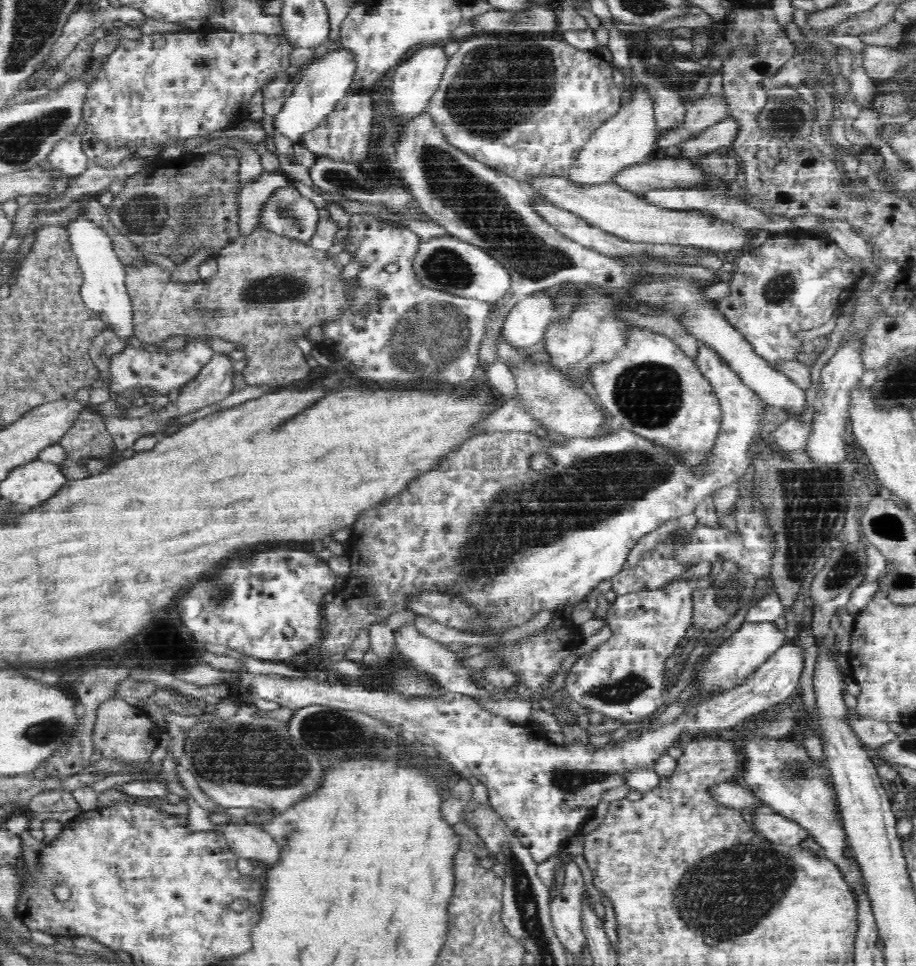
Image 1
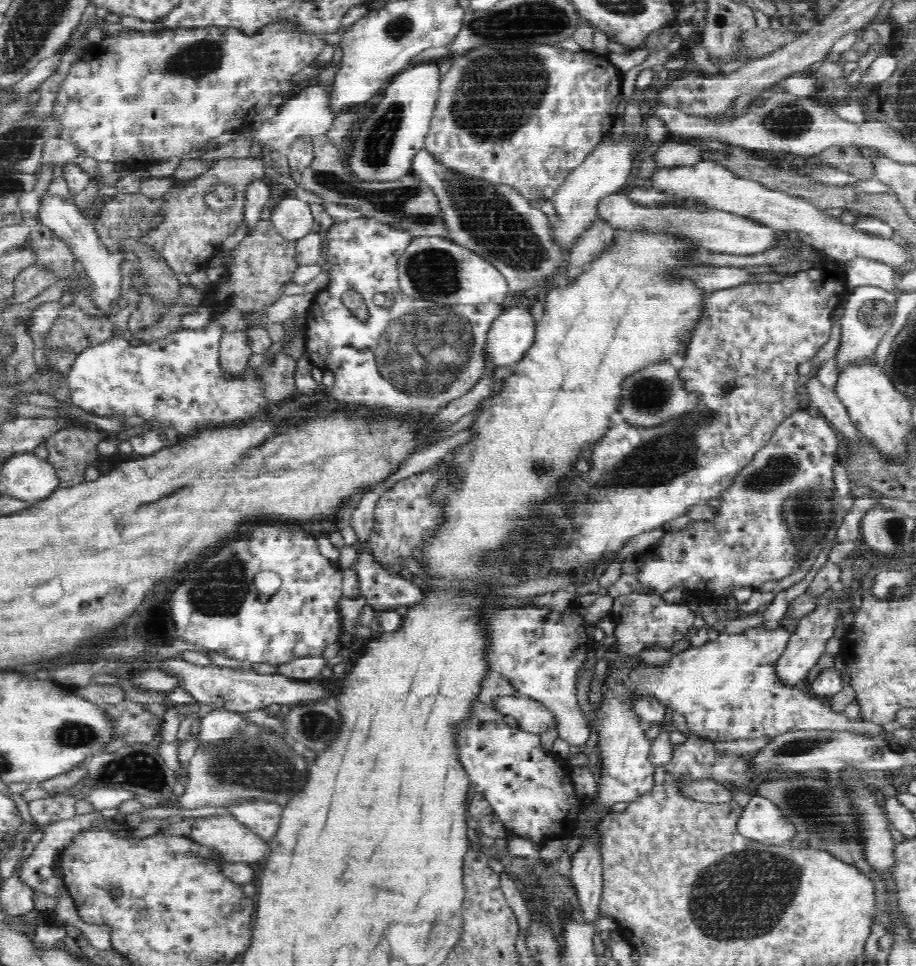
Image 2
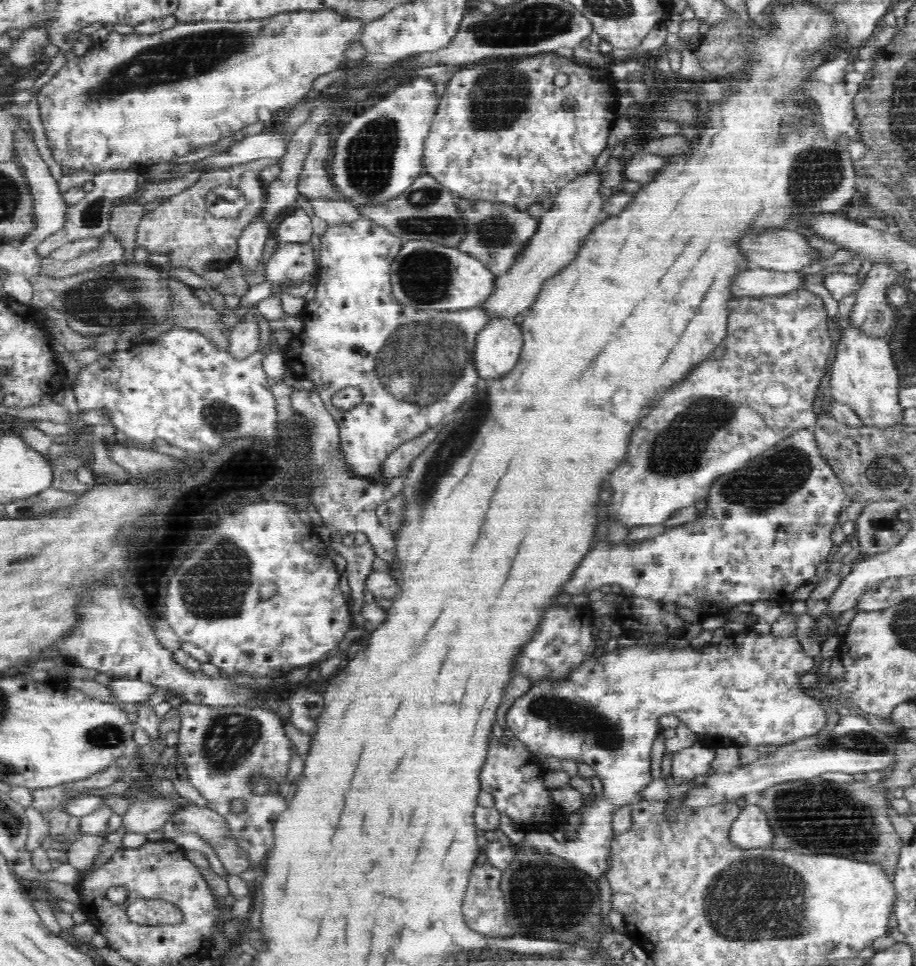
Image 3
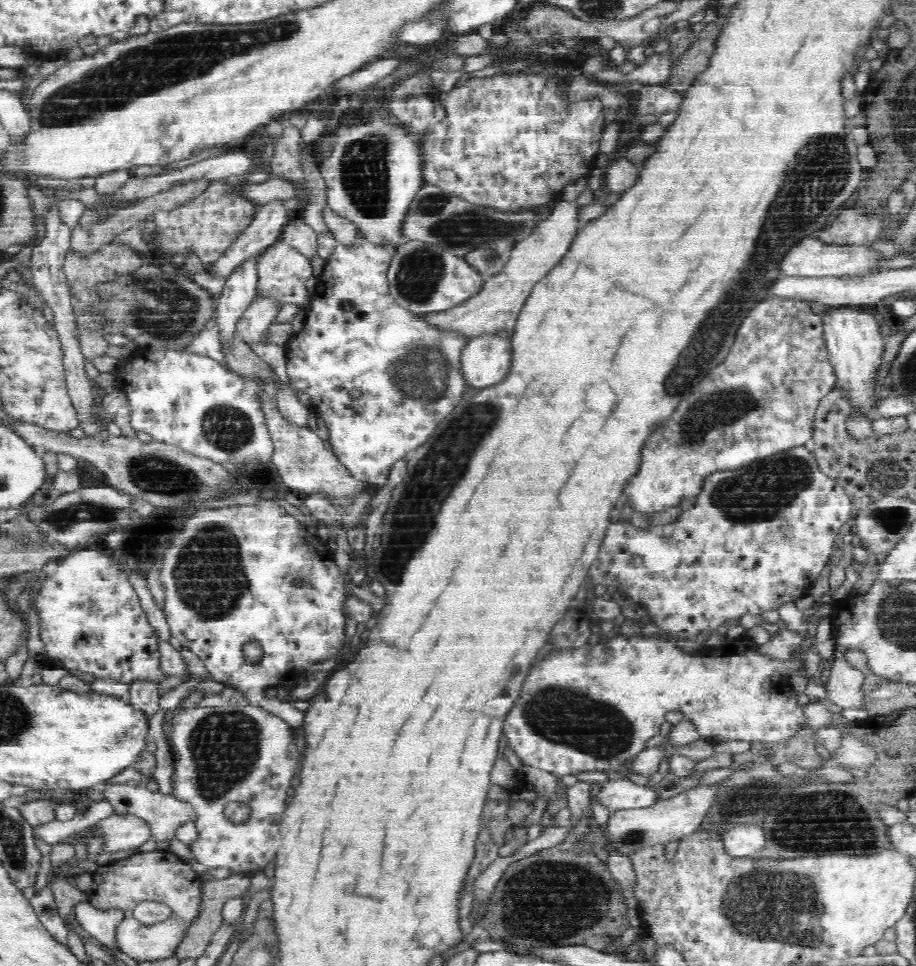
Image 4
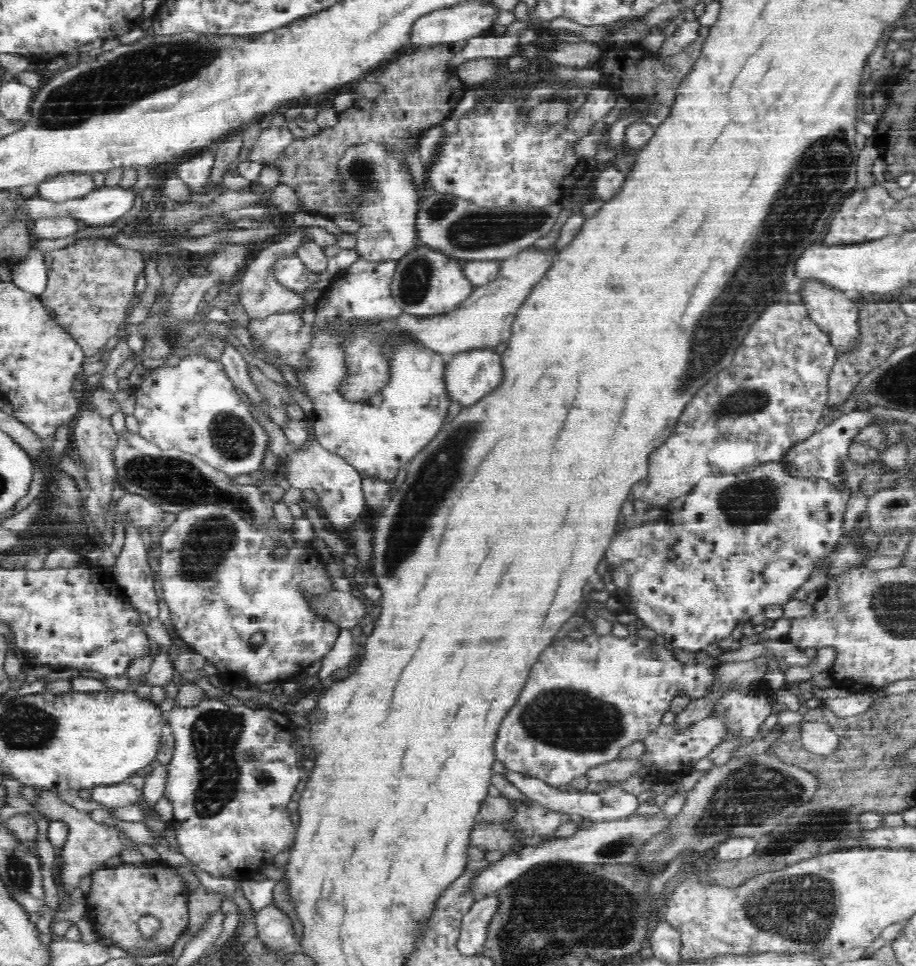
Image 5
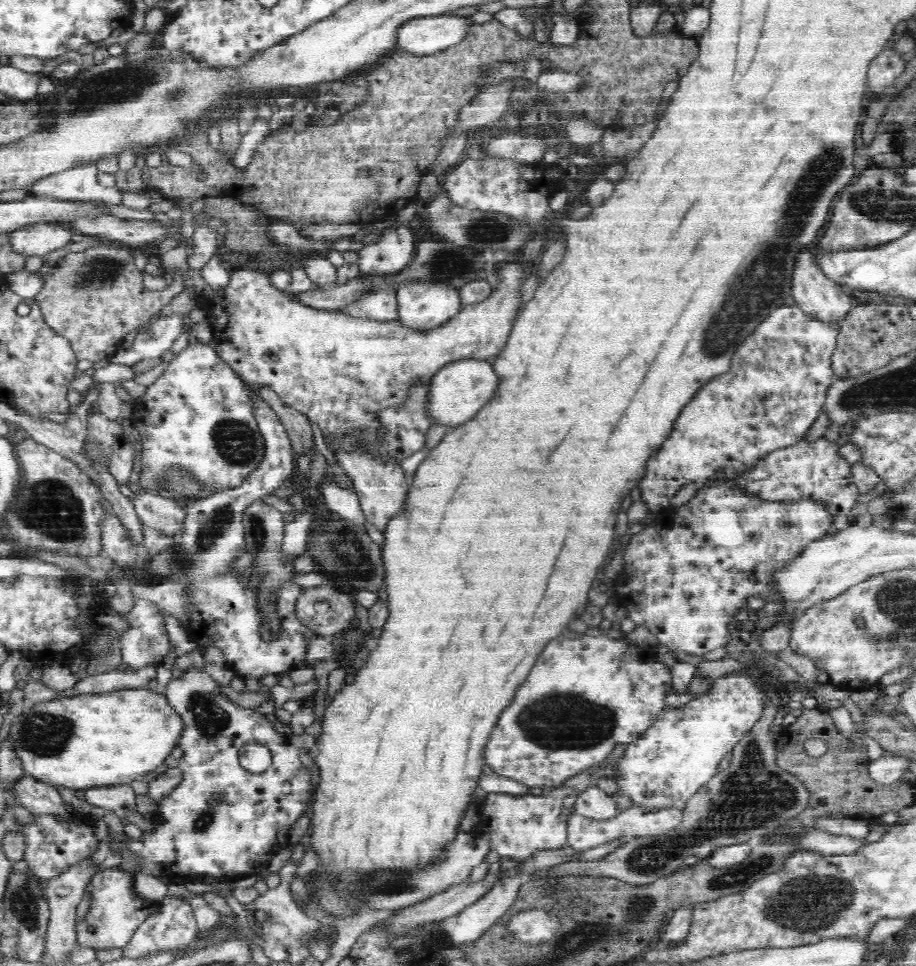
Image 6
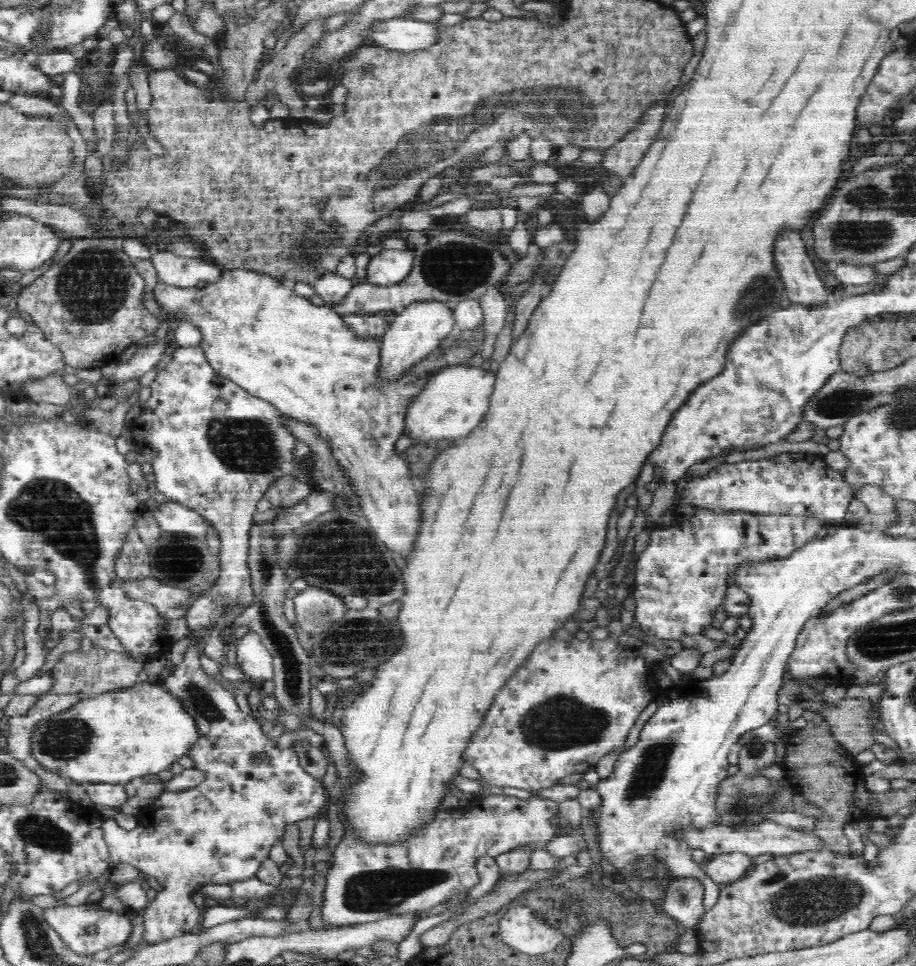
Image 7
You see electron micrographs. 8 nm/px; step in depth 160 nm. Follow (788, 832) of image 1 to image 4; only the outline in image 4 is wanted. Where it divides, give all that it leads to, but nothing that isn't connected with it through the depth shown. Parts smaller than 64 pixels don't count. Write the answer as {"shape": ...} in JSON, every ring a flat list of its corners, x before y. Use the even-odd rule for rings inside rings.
{"shape":[[736,824,725,830,723,845,732,856,751,856,766,846,762,824]]}

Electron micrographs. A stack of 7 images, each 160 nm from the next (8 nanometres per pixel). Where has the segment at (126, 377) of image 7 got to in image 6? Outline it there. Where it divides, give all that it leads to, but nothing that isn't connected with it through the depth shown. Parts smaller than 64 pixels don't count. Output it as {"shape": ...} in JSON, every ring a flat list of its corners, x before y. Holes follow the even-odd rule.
{"shape":[[182,315,156,317,147,332,138,334,129,349,118,349,110,361,130,366,140,360,160,358,164,352,171,350,172,344,178,340,185,327]]}

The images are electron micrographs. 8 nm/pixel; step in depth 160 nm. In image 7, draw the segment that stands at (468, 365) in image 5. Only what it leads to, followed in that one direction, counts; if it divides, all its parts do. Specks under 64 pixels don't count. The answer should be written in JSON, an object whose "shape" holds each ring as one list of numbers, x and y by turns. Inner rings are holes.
{"shape":[[486,365,446,366,430,376,427,385,408,406,403,434,414,438,418,445,432,445,438,440,460,440,468,436,484,418,491,402,496,375]]}

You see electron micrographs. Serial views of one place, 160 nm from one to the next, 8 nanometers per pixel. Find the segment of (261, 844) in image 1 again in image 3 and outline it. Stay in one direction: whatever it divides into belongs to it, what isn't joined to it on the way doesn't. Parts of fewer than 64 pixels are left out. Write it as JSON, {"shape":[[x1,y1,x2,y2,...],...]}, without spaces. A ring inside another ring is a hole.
{"shape":[[190,805,177,812,172,818,169,818,162,827,162,830,165,832,164,835,167,840,173,840,173,838,183,834,194,834,200,837,204,843,212,847,214,855,220,859,220,863,230,873,245,874,245,871,251,868,251,856,249,856,245,848,241,847,240,841,231,832,228,819,218,814,215,810,198,807,198,805]]}

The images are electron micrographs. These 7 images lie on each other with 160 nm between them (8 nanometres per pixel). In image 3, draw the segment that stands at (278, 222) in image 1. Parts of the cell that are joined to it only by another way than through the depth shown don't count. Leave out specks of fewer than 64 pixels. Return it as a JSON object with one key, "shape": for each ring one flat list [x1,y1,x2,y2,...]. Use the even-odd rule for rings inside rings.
{"shape":[[293,205,286,210,286,217,278,224,276,236,285,244,308,242,312,233,311,218,302,207]]}

